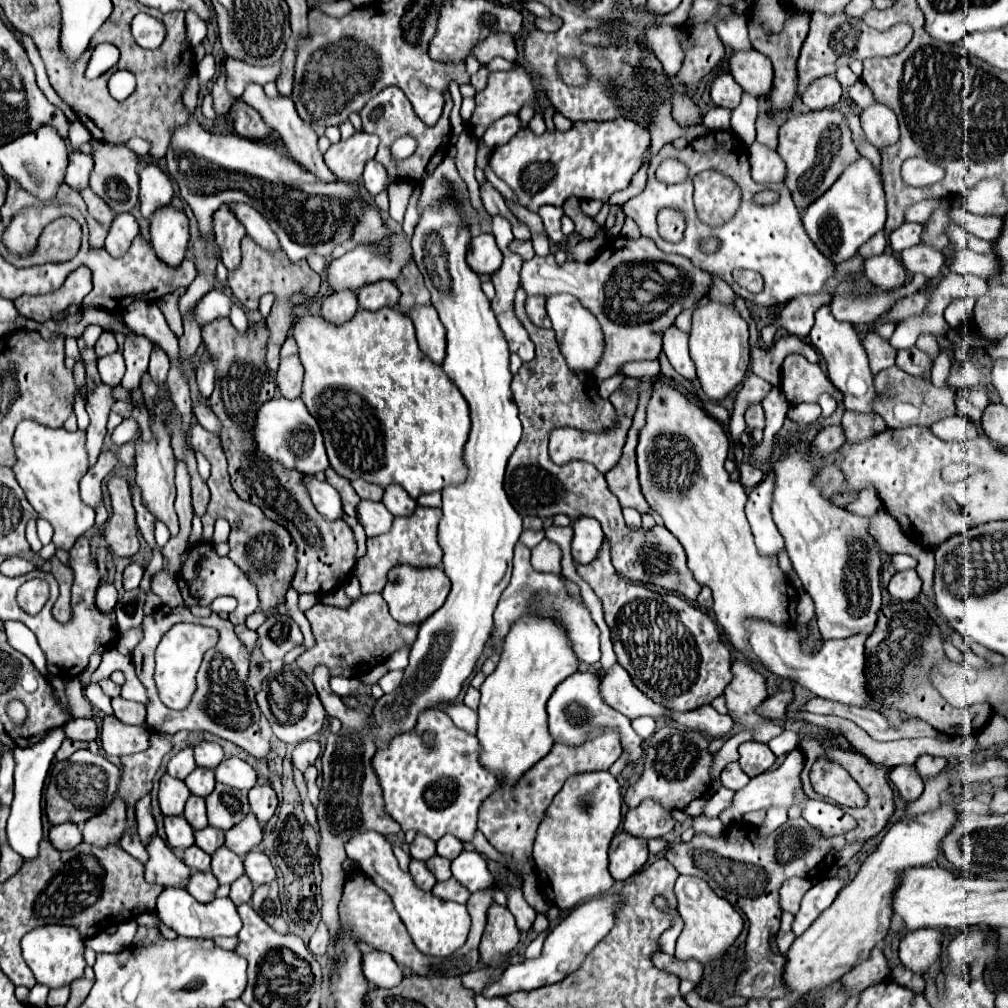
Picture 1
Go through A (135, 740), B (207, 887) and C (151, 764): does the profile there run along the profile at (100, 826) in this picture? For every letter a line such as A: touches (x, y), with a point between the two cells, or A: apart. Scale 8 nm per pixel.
A: apart
B: apart
C: touches (125, 806)

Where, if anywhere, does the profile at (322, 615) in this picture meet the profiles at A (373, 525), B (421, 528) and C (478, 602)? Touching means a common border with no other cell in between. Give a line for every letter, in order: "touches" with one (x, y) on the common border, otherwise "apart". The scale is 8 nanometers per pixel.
A: apart
B: touches (371, 593)
C: touches (417, 635)

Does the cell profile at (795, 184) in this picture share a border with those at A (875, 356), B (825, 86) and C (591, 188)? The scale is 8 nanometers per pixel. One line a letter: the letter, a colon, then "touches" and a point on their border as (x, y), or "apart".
A: apart
B: touches (823, 108)
C: apart

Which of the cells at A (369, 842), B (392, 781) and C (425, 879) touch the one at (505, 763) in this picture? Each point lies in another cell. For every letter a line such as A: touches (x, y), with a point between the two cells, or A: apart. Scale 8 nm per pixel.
A: apart
B: touches (479, 761)
C: apart

